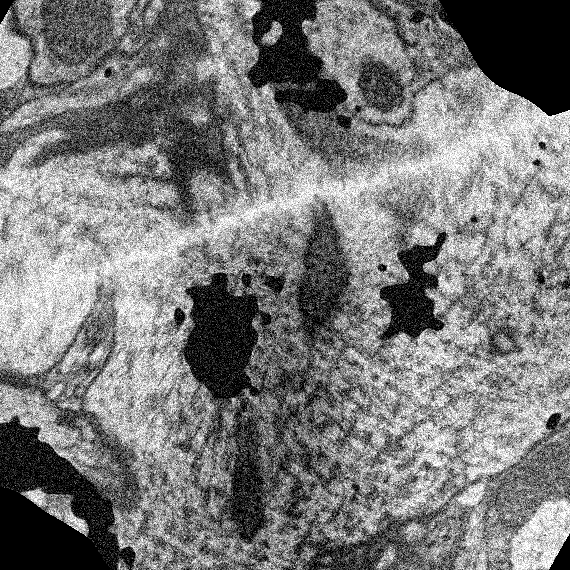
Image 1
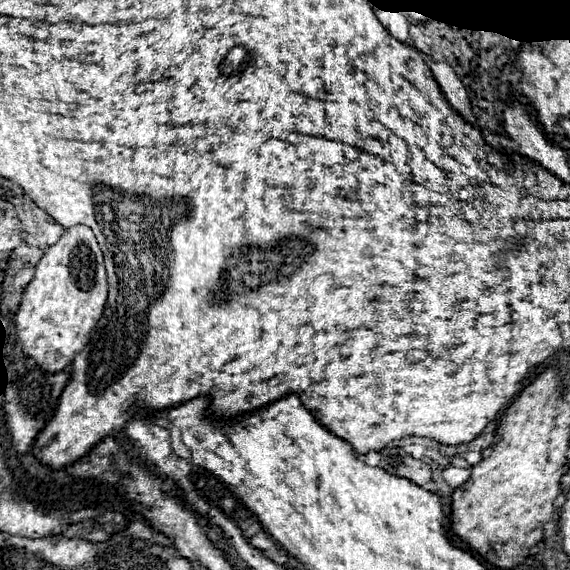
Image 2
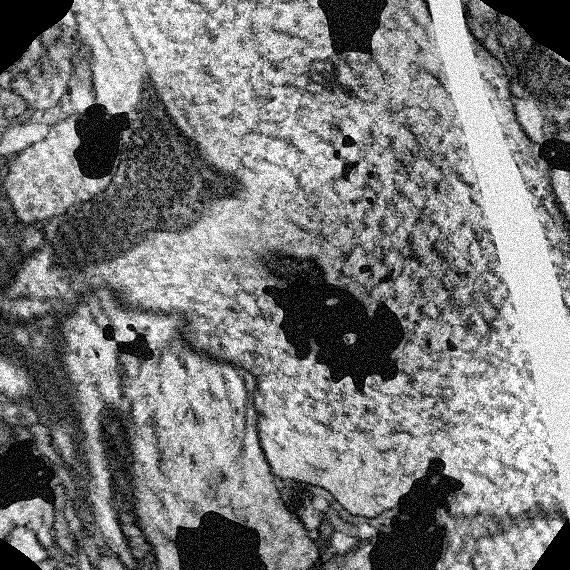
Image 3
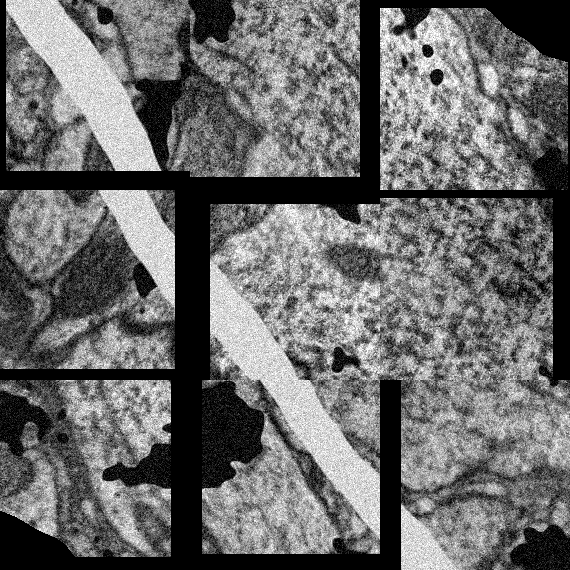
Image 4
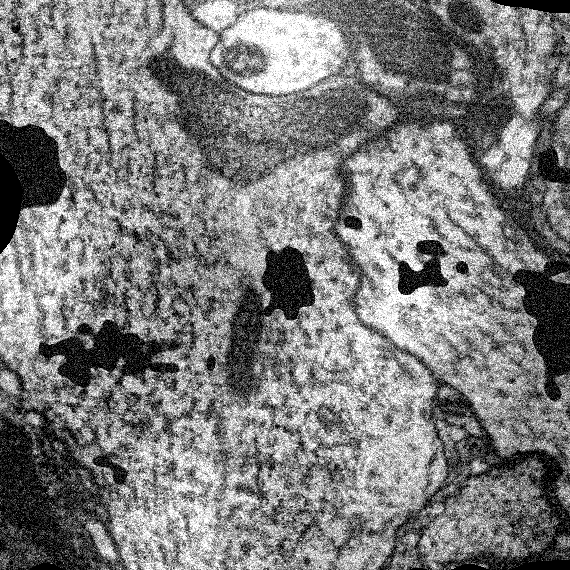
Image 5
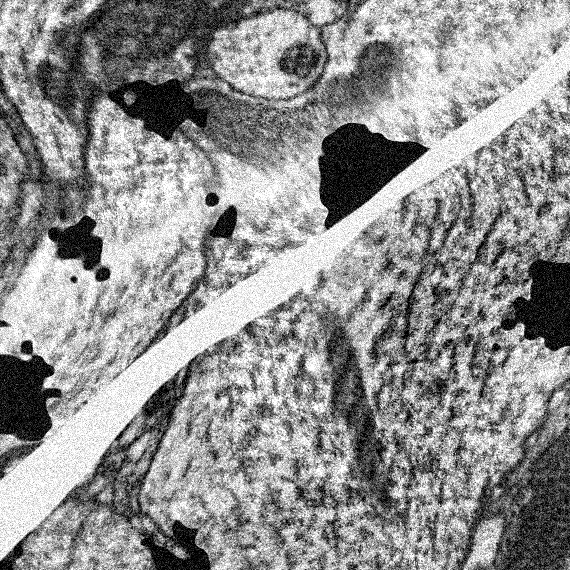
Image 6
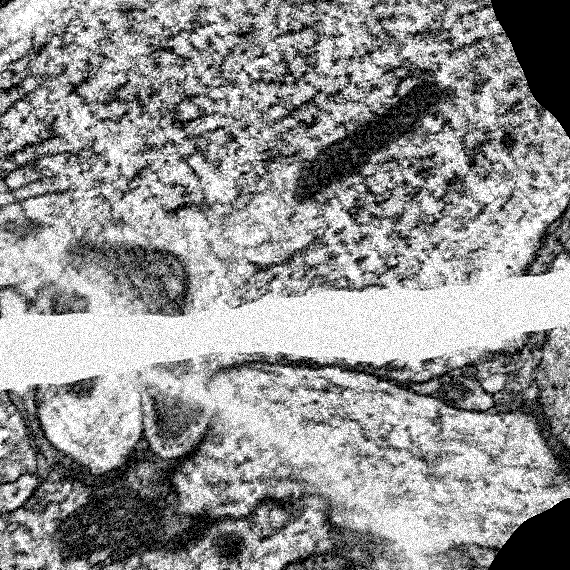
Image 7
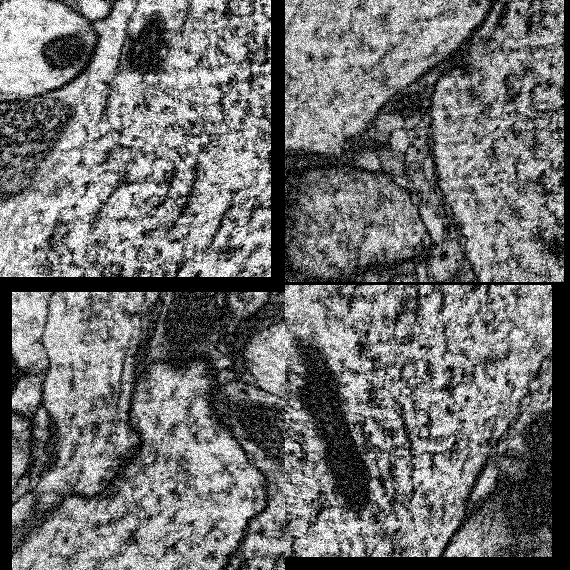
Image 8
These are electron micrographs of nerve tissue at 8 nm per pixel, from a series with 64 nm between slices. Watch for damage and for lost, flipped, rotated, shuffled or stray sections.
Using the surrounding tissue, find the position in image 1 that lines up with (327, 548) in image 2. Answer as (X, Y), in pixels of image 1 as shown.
(30, 201)

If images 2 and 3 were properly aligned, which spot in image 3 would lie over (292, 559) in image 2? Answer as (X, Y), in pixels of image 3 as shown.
(141, 537)

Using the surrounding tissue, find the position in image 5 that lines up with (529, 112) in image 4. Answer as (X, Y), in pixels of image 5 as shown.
(20, 425)

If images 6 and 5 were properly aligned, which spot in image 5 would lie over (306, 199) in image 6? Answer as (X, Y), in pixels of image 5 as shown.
(269, 203)

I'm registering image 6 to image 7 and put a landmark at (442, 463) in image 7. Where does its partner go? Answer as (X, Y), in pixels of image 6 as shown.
(88, 335)

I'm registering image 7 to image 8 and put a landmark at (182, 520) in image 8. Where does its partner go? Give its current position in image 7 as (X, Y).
(299, 411)

